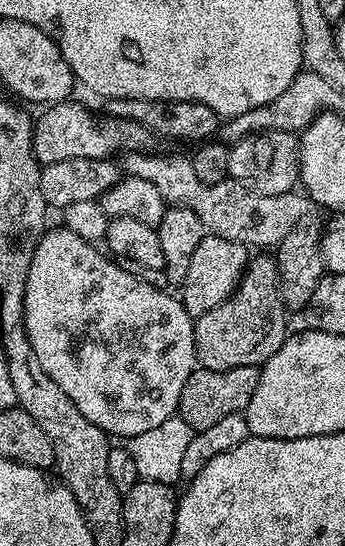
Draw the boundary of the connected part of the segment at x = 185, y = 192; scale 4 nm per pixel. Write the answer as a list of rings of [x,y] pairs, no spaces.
[[[124,153],[121,158],[122,173],[154,184],[168,204],[184,206],[189,208],[189,212],[195,212],[207,234],[244,244],[248,248],[273,248],[311,209],[310,199],[295,190],[289,193],[261,194],[232,178],[206,186],[197,180],[197,172],[193,172],[190,157],[155,153]]]

